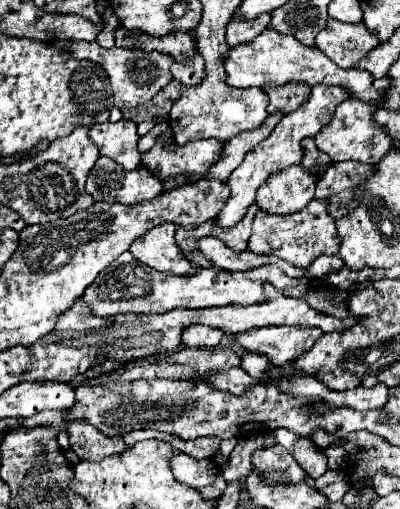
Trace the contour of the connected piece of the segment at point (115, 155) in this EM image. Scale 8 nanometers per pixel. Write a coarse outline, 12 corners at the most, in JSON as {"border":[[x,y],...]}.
{"border":[[136,123],[92,125],[100,155],[126,171],[140,165]]}

